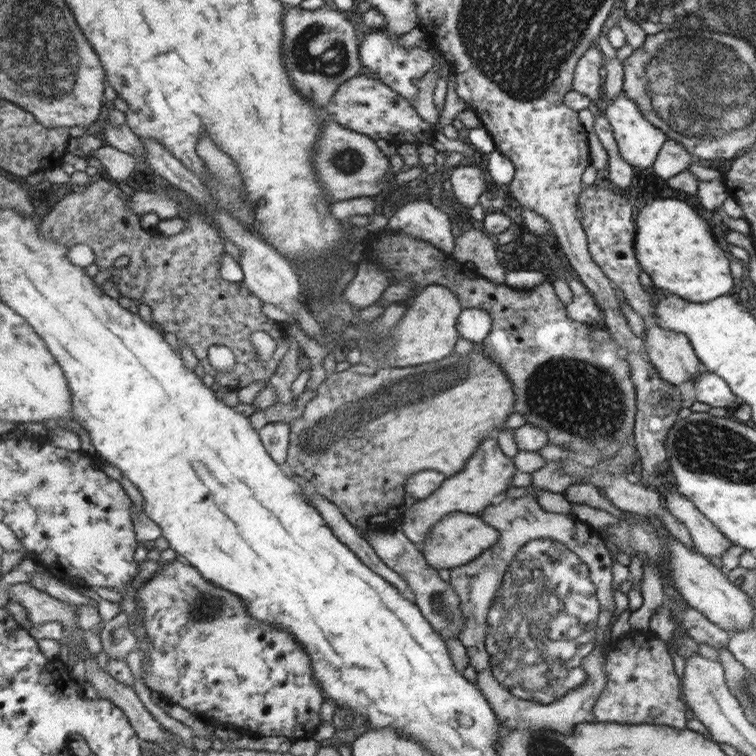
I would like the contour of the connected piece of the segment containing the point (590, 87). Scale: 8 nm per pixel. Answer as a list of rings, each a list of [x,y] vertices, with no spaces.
[[[590,48],[578,60],[577,66],[574,68],[573,89],[575,92],[586,96],[595,104],[595,98],[599,96],[601,90],[601,76],[599,76],[599,68],[603,64],[601,52]]]

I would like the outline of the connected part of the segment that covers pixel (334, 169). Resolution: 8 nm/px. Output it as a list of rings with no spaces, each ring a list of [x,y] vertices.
[[[330,117],[324,121],[323,136],[320,136],[317,146],[319,154],[315,158],[317,162],[317,178],[321,182],[321,188],[325,190],[327,202],[348,200],[354,197],[373,197],[379,194],[385,186],[391,182],[391,168],[387,156],[375,146],[371,137],[363,133],[345,130]]]

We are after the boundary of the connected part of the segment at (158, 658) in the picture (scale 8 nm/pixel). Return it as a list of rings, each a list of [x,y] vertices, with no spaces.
[[[177,558],[169,564],[167,563],[167,582],[149,582],[139,590],[135,612],[129,618],[135,621],[137,614],[142,614],[142,624],[153,643],[153,648],[145,656],[145,663],[142,663],[146,687],[151,692],[164,695],[171,704],[188,709],[215,724],[231,724],[245,731],[249,728],[250,734],[259,736],[289,736],[289,738],[298,739],[305,736],[305,732],[309,732],[313,728],[317,729],[319,724],[323,724],[323,704],[327,704],[327,693],[324,693],[323,687],[319,686],[319,682],[315,680],[311,658],[305,652],[303,645],[297,644],[297,637],[285,629],[251,616],[246,602],[240,596],[207,580],[198,568],[189,564],[185,565]]]

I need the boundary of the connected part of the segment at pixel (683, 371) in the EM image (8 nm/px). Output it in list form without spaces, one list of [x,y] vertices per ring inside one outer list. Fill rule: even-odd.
[[[645,326],[641,339],[645,342],[647,358],[661,380],[679,386],[693,382],[700,374],[697,354],[684,334]]]

